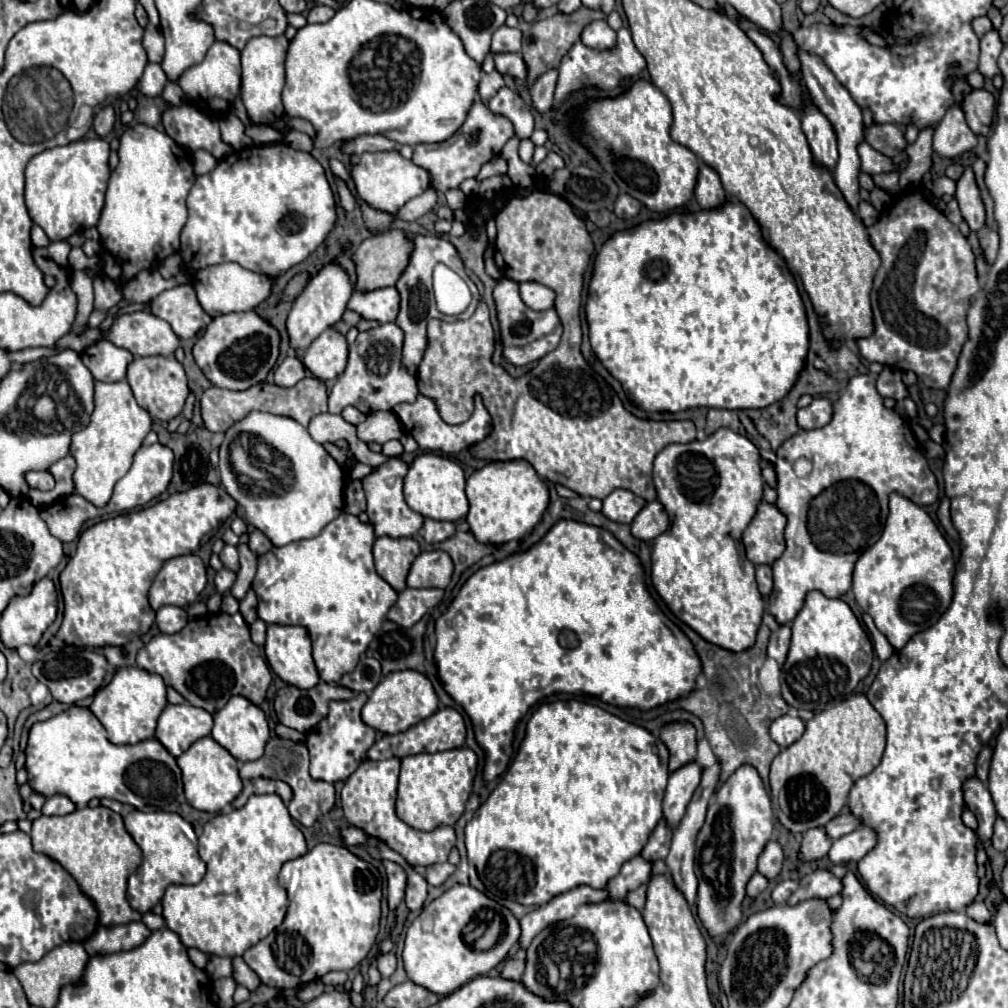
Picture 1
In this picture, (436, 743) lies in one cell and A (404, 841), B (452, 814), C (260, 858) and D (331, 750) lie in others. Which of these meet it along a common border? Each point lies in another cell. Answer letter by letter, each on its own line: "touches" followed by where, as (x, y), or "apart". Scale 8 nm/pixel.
A: touches (383, 758)
B: touches (432, 752)
C: apart
D: touches (368, 748)

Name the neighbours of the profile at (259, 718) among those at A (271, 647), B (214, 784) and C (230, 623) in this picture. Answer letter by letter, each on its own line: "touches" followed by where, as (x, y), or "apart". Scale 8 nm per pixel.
A: apart
B: touches (225, 748)
C: touches (234, 696)

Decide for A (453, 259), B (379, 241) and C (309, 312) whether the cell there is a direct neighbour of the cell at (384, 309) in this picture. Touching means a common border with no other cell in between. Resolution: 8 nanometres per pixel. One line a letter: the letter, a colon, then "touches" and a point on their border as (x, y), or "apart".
A: touches (400, 302)
B: touches (374, 288)
C: touches (349, 298)

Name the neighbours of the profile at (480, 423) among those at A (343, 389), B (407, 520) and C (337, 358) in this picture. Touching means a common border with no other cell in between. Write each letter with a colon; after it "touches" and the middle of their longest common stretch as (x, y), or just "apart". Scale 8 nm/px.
A: touches (406, 402)
B: apart
C: apart

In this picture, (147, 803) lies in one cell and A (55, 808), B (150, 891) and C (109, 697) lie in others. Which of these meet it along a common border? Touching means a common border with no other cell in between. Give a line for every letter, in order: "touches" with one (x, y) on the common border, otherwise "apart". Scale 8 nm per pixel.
A: touches (65, 796)
B: touches (147, 811)
C: touches (106, 735)

